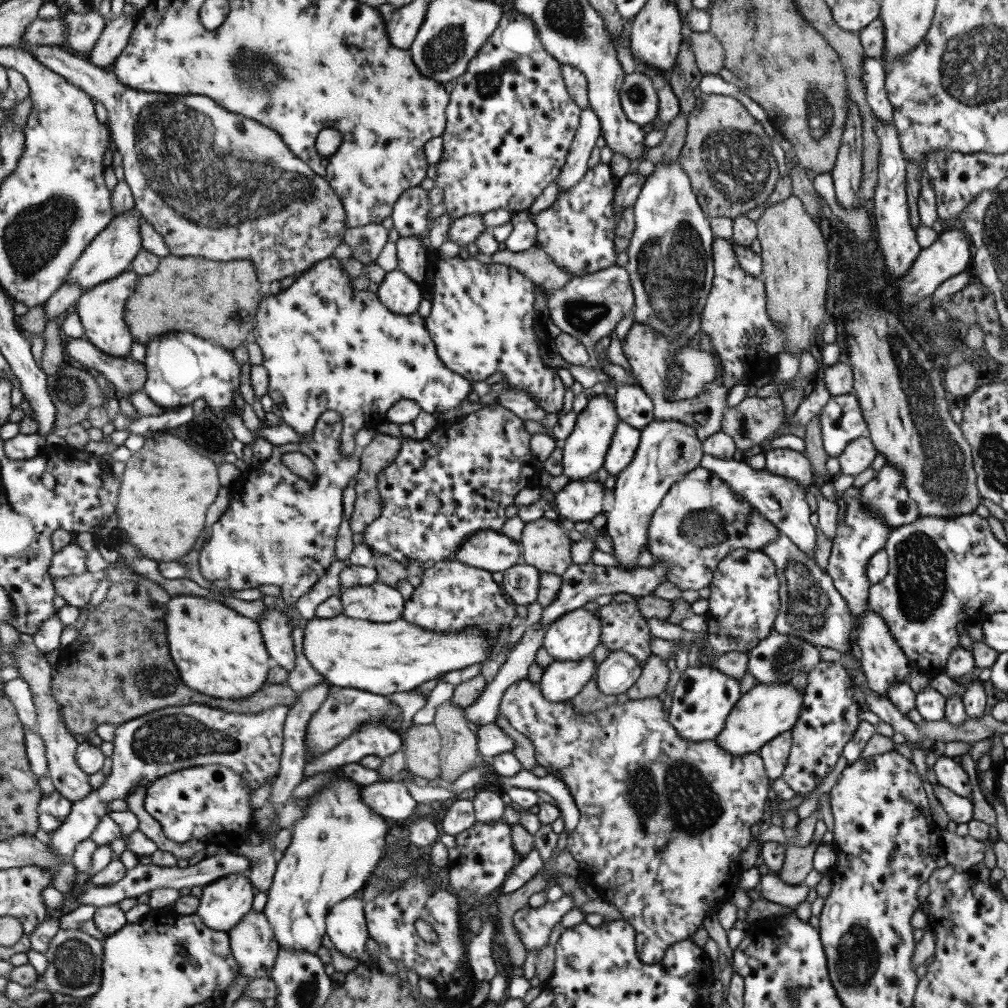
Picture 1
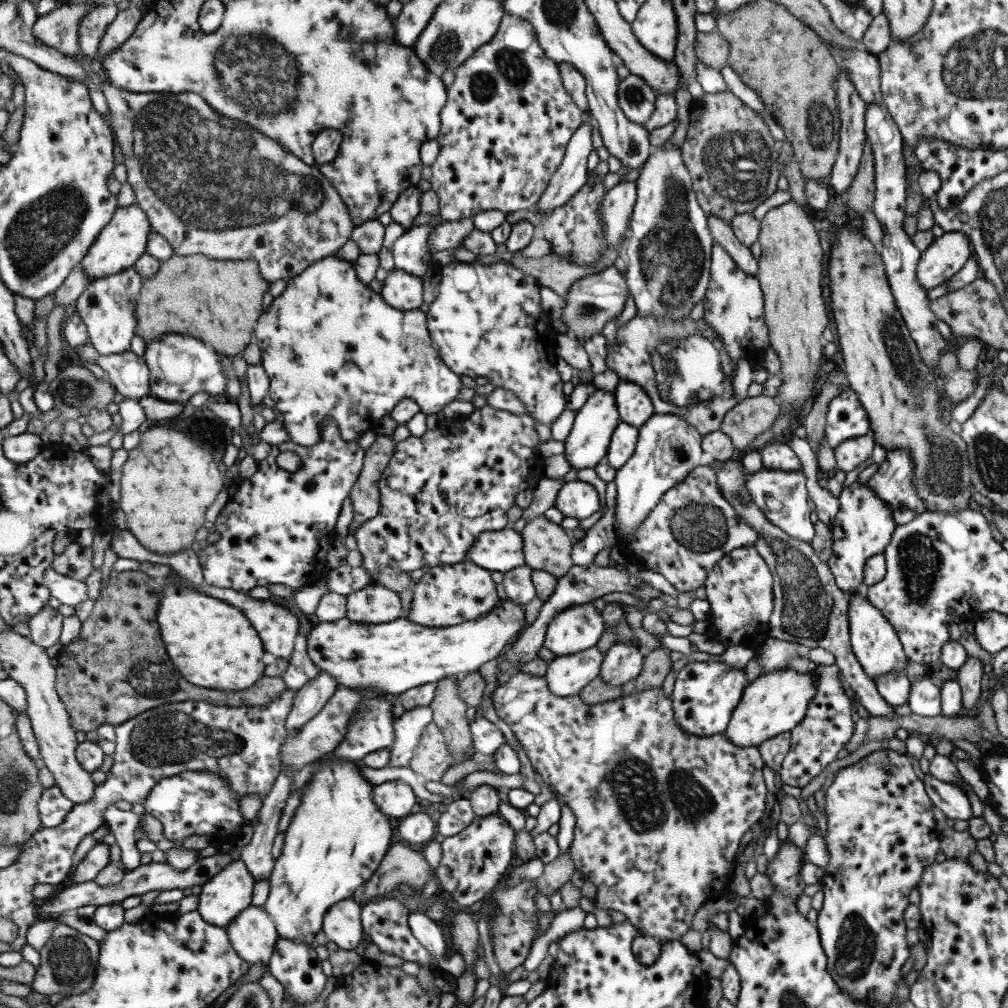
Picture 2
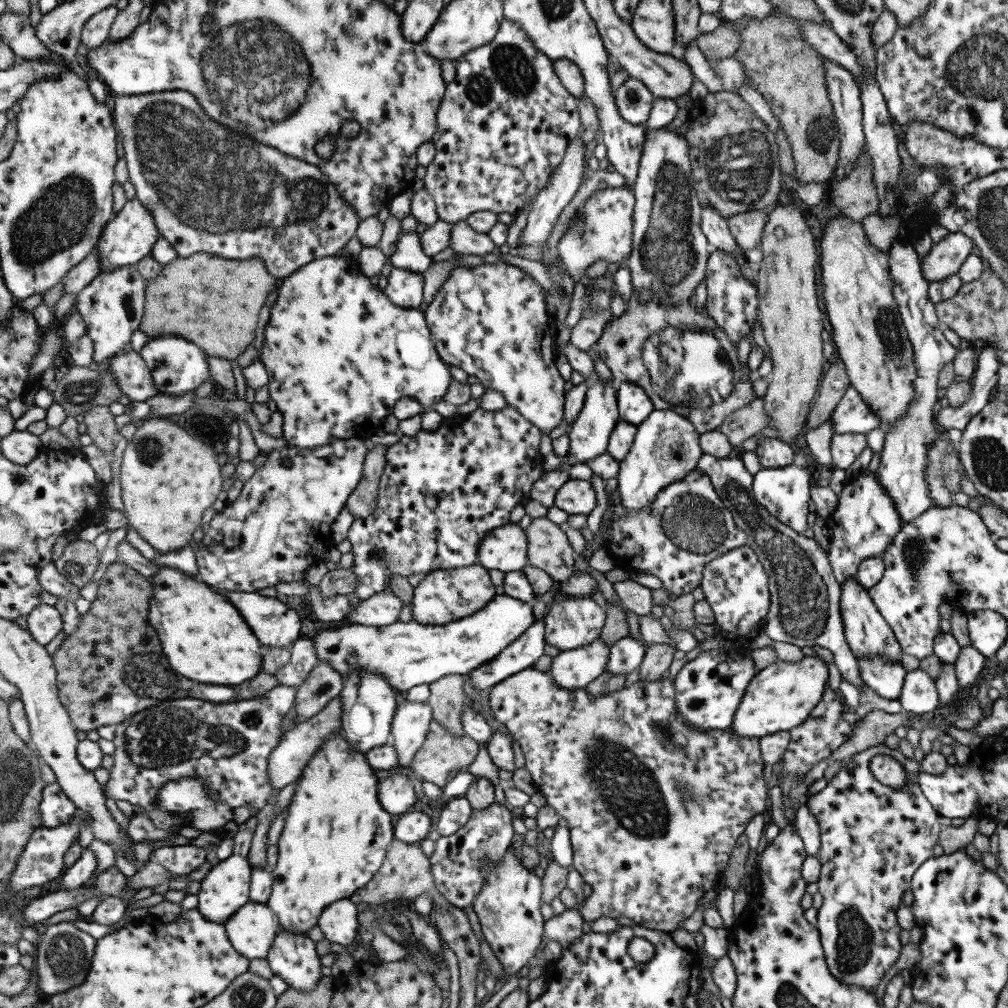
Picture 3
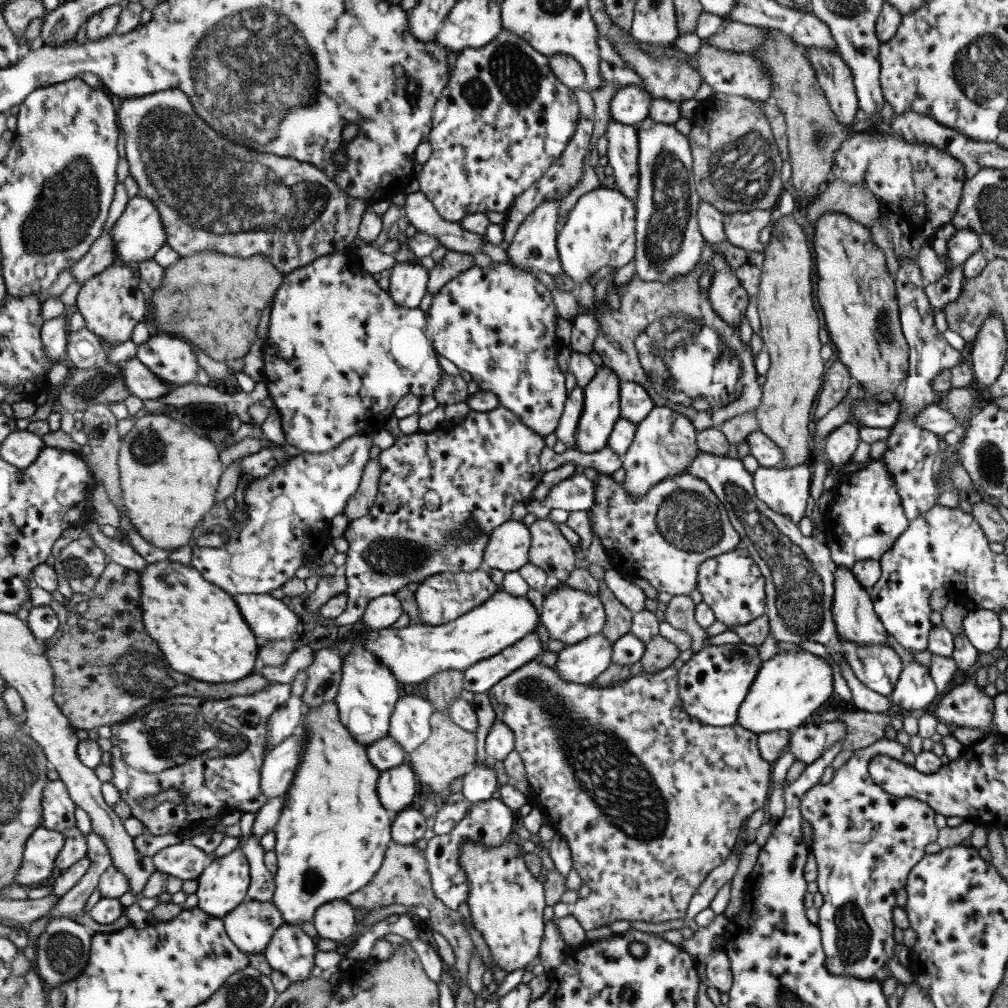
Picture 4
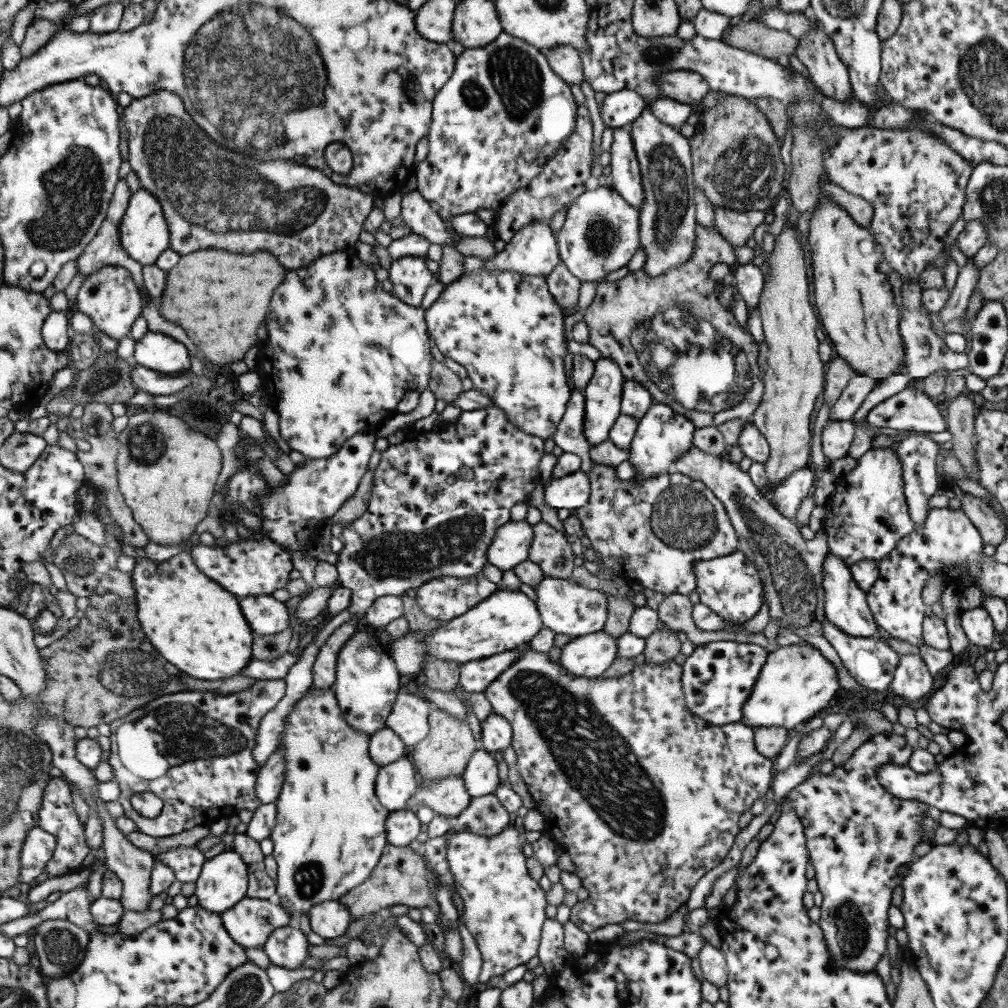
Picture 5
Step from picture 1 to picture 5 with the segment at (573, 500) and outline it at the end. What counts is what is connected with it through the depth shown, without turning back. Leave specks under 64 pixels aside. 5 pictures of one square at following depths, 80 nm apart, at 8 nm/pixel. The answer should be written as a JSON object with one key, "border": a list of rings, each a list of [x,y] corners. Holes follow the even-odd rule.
{"border":[[[577,469],[571,474],[548,479],[544,484],[544,503],[551,508],[572,511],[587,504],[589,493],[588,476]]]}

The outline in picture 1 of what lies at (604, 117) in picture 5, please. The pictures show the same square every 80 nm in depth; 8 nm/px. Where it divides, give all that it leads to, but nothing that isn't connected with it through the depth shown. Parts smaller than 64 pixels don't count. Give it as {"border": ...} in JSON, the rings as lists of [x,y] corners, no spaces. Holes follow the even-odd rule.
{"border":[[[639,72],[624,75],[618,97],[620,107],[629,122],[642,126],[656,118],[658,98],[647,75]]]}

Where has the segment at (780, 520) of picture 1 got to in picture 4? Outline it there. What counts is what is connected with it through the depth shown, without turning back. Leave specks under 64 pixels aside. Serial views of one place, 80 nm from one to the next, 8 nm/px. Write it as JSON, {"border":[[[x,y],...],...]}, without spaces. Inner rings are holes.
{"border":[[[757,465],[751,473],[755,496],[774,513],[786,516],[793,524],[803,518],[809,496],[811,467],[764,467]]]}

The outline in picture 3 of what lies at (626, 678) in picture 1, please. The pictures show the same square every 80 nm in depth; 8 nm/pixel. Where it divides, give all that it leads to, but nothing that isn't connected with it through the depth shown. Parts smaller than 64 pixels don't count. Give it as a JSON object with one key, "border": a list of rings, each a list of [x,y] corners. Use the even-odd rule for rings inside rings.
{"border":[[[624,636],[609,647],[605,672],[611,676],[626,676],[639,668],[644,656],[645,644],[633,637]]]}

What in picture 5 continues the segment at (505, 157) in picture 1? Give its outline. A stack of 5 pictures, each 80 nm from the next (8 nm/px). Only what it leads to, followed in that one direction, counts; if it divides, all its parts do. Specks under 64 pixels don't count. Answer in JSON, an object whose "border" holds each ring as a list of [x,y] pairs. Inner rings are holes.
{"border":[[[503,34],[487,46],[483,48],[464,49],[457,56],[456,70],[448,84],[437,93],[434,101],[434,109],[432,116],[432,128],[428,134],[429,152],[425,159],[417,163],[416,175],[418,188],[417,190],[423,194],[423,197],[431,204],[433,210],[437,212],[443,220],[450,220],[459,216],[459,214],[476,213],[479,209],[492,210],[496,212],[501,210],[501,206],[505,204],[506,198],[517,188],[525,188],[530,181],[540,174],[545,162],[549,158],[553,158],[557,150],[567,140],[569,134],[573,132],[576,119],[576,104],[573,96],[569,92],[569,84],[562,80],[548,65],[547,59],[539,52],[537,47],[515,38],[513,35]]]}

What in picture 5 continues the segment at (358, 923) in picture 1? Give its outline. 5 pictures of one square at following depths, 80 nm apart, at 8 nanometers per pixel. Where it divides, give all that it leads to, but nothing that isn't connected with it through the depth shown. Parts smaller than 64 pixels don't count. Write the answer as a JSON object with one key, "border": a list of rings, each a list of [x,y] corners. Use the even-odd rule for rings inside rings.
{"border":[[[339,901],[316,904],[309,911],[308,918],[312,931],[323,939],[336,939],[345,935],[353,921],[348,906]]]}

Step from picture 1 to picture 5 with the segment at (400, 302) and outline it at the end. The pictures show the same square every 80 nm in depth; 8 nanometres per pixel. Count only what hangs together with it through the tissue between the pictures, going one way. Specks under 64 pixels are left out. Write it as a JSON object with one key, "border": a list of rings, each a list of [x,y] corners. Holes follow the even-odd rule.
{"border":[[[408,256],[391,262],[389,271],[393,293],[402,300],[401,302],[416,308],[423,304],[429,284],[435,281],[428,259]]]}

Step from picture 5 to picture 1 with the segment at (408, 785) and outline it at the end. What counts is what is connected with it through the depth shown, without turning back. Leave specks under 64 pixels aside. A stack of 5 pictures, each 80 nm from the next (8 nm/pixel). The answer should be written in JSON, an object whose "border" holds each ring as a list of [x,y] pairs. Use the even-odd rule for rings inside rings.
{"border":[[[401,780],[377,782],[361,788],[361,800],[367,803],[377,814],[393,820],[413,818],[417,800]]]}

